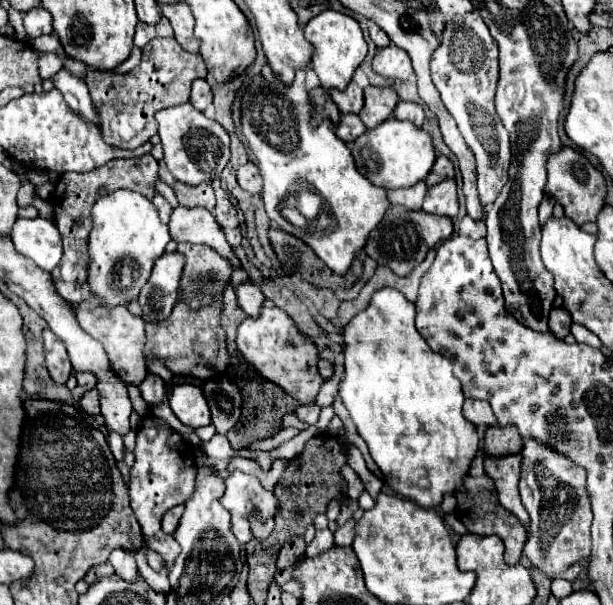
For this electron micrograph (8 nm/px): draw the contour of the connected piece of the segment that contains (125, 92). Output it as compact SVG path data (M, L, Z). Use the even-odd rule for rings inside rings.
M151 39L143 47L141 63L135 69L131 69L129 73L87 71L85 83L89 87L93 107L97 109L97 115L101 117L99 129L101 129L101 135L103 135L105 143L109 143L113 147L121 147L121 149L137 149L139 145L147 143L157 133L155 113L161 111L161 109L167 109L167 107L187 103L193 79L205 77L205 75L207 75L207 69L205 69L203 59L199 55L193 55L193 53L187 53L185 49L181 49L181 45L177 45L175 39Z

